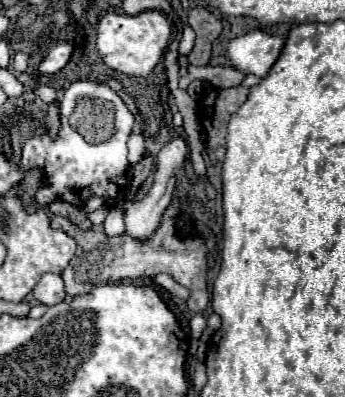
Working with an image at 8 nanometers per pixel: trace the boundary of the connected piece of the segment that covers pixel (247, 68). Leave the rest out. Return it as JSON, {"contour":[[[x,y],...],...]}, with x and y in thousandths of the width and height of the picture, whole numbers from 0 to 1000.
{"contour":[[[725,78],[701,93],[672,98],[655,139],[684,174],[771,194],[777,174],[800,159],[800,144],[812,144],[817,118],[817,93],[794,93],[765,78]]]}

